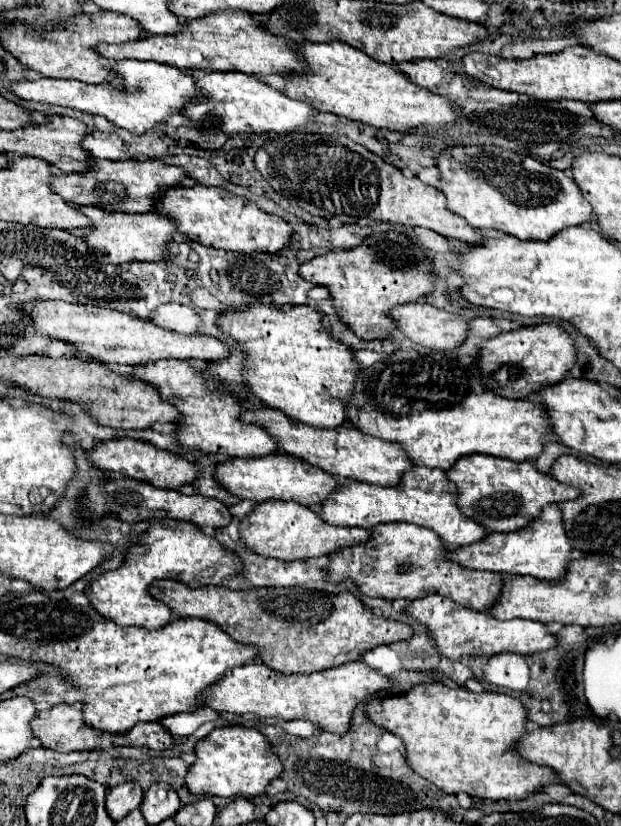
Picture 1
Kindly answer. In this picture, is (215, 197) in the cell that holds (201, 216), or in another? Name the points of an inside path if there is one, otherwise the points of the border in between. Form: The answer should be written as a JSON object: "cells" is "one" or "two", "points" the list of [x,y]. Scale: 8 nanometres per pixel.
{"cells":"one","points":[[202,199]]}

